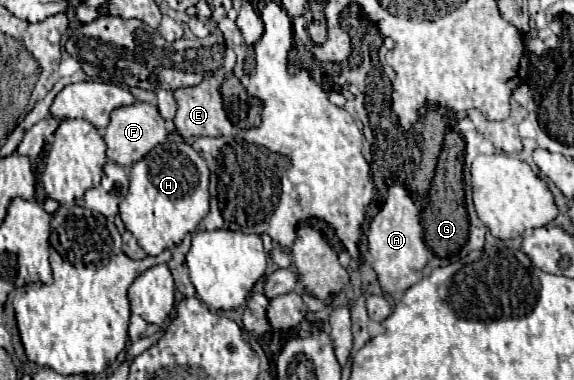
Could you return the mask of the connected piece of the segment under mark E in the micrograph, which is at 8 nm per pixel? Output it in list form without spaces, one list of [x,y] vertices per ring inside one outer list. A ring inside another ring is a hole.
[[[208,80],[192,88],[180,88],[174,92],[178,112],[174,118],[176,130],[184,140],[200,136],[232,136],[238,128],[228,120],[220,90]]]

